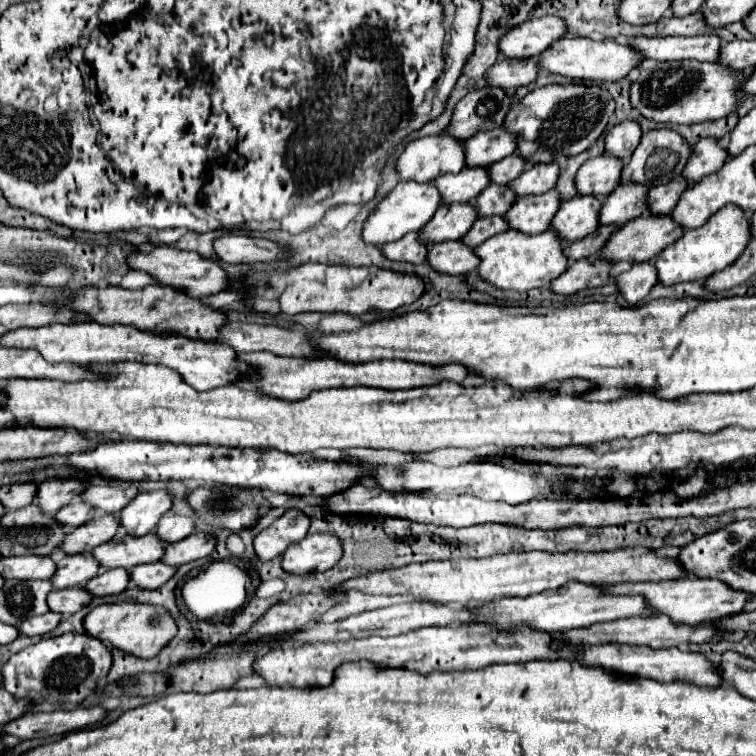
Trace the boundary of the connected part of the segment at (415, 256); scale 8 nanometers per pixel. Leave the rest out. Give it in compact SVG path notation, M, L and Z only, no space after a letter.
M409 232L401 240L395 240L395 242L381 246L381 252L389 260L397 260L397 262L407 260L407 262L413 262L413 264L425 262L427 250L429 250L427 244L421 244L421 240L417 240L417 232Z

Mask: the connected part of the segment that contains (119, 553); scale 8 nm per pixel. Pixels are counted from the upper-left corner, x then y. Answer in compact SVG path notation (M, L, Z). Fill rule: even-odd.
M119 532L111 542L95 548L93 556L107 570L133 568L137 564L159 562L161 556L165 556L165 548L167 544L155 532L149 532L139 538Z

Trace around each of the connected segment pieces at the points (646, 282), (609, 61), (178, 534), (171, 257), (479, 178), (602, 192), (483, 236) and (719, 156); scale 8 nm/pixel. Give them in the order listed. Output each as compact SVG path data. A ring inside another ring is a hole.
M651 262L633 264L631 270L617 276L619 292L631 306L641 302L655 284L657 284L657 270L653 268Z
M563 38L551 44L539 58L541 68L563 74L569 78L583 78L583 80L605 80L615 82L625 78L633 68L637 68L645 58L631 46L617 44L615 40L591 40L591 38Z
M163 516L159 522L159 530L157 534L165 540L165 542L179 542L183 538L187 538L191 532L195 530L195 524L191 520L179 518L179 516Z
M157 246L151 254L135 252L127 258L127 264L133 270L143 270L143 272L155 276L165 286L179 288L185 294L195 296L195 298L205 298L205 296L219 294L219 292L231 288L231 282L233 282L231 276L219 266L219 262L203 258L197 252L185 252L185 250L179 250L179 248L173 248L173 246Z
M463 168L457 174L445 174L433 180L443 194L443 204L475 202L475 198L491 184L487 168Z
M603 154L587 160L577 172L577 190L579 194L593 194L599 198L609 196L617 186L617 176L621 176L623 162L615 156Z
M485 216L479 218L473 228L465 234L465 238L461 238L465 244L469 244L471 248L477 248L479 244L483 244L487 238L505 232L507 224L505 224L505 216Z
M701 138L693 146L693 154L683 170L683 176L689 180L689 184L695 184L703 176L721 170L727 158L729 158L729 152L719 146L717 138Z

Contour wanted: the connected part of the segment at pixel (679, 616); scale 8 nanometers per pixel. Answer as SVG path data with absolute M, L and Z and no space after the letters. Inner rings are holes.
M687 576L679 580L663 580L663 582L625 582L625 584L611 586L609 592L611 594L643 594L653 614L667 614L671 616L675 624L687 624L687 626L697 626L701 622L715 622L725 616L741 614L745 612L745 606L751 600L751 594L729 588L729 584L717 578L697 578L697 576Z

